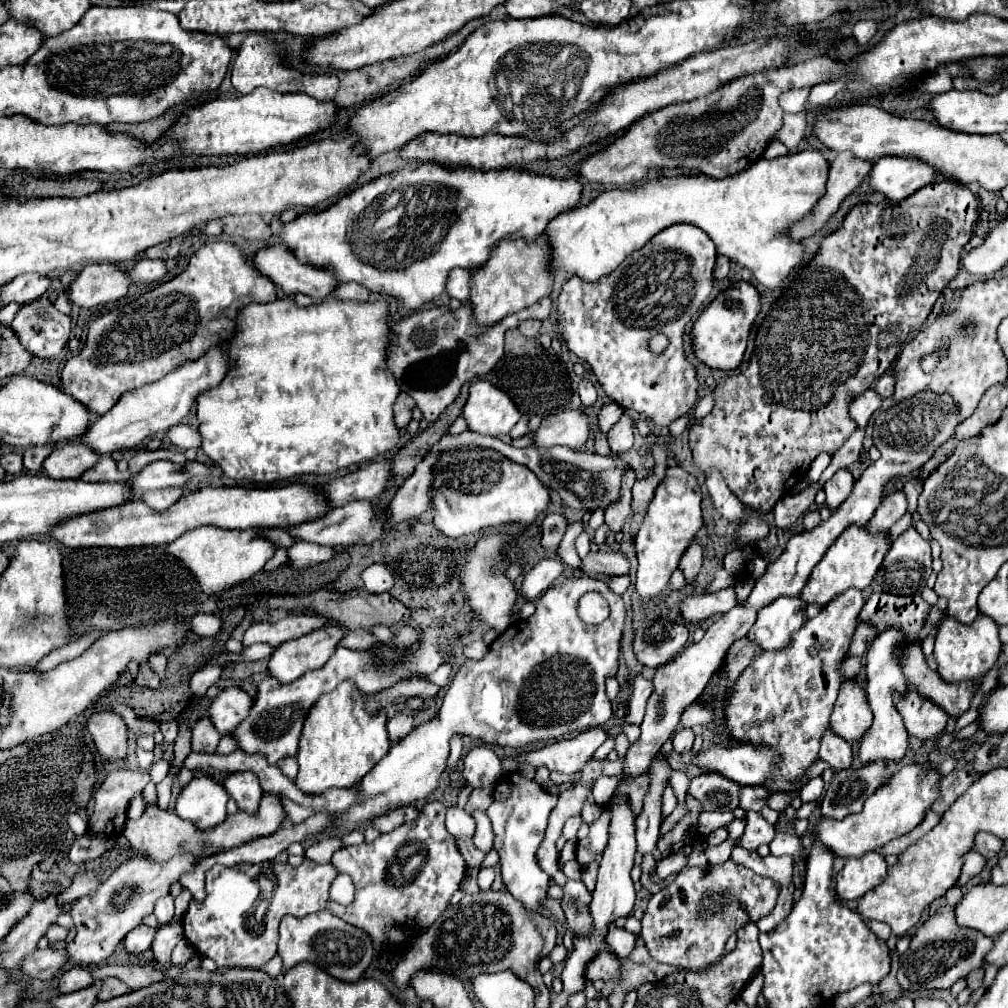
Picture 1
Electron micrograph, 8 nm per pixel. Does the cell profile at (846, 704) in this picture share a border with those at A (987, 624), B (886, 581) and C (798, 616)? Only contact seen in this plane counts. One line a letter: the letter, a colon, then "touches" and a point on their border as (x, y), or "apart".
A: apart
B: apart
C: apart

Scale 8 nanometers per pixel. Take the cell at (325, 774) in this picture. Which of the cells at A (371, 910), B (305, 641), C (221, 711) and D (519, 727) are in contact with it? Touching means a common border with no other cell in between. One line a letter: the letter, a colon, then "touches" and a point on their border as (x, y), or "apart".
A: apart
B: apart
C: apart
D: touches (374, 766)

